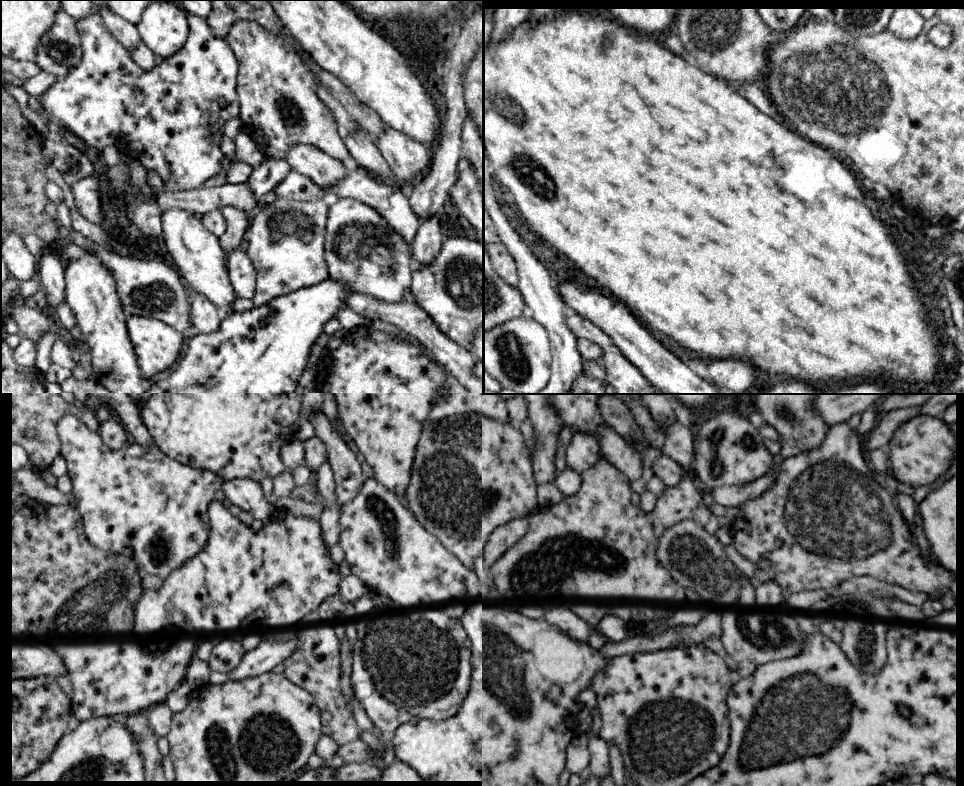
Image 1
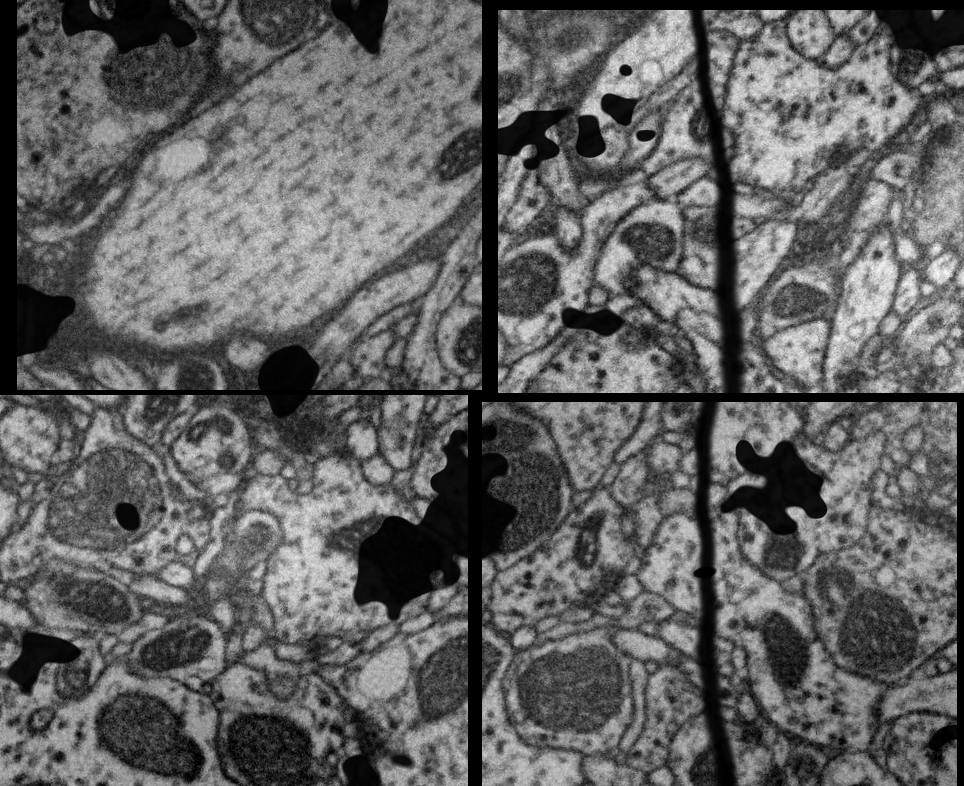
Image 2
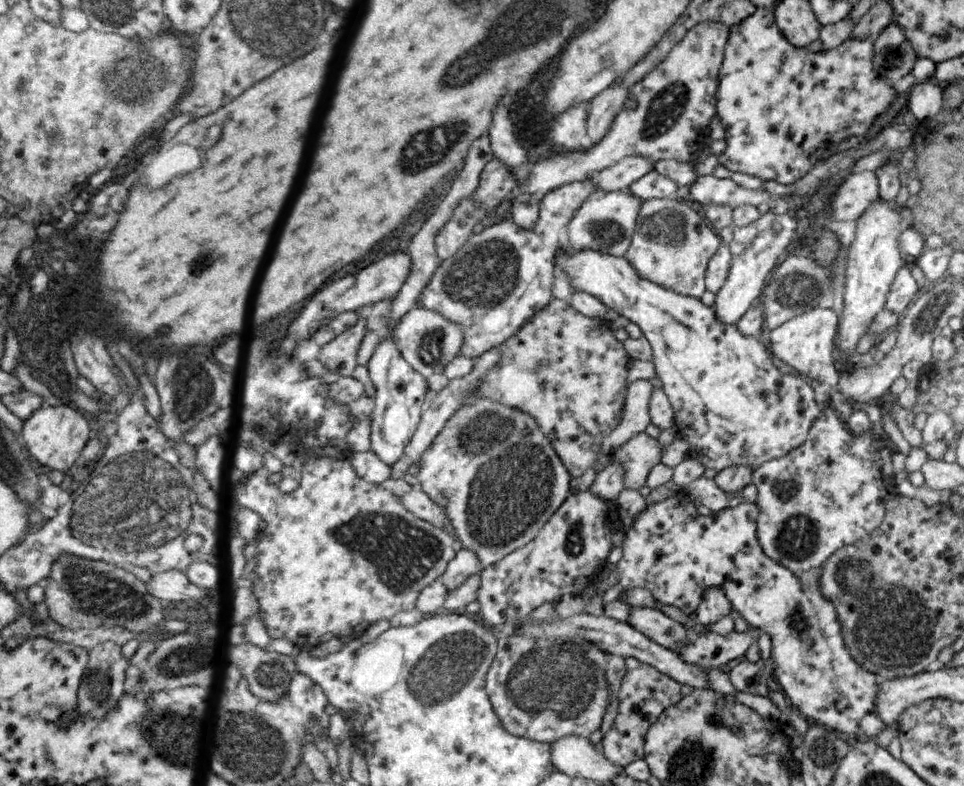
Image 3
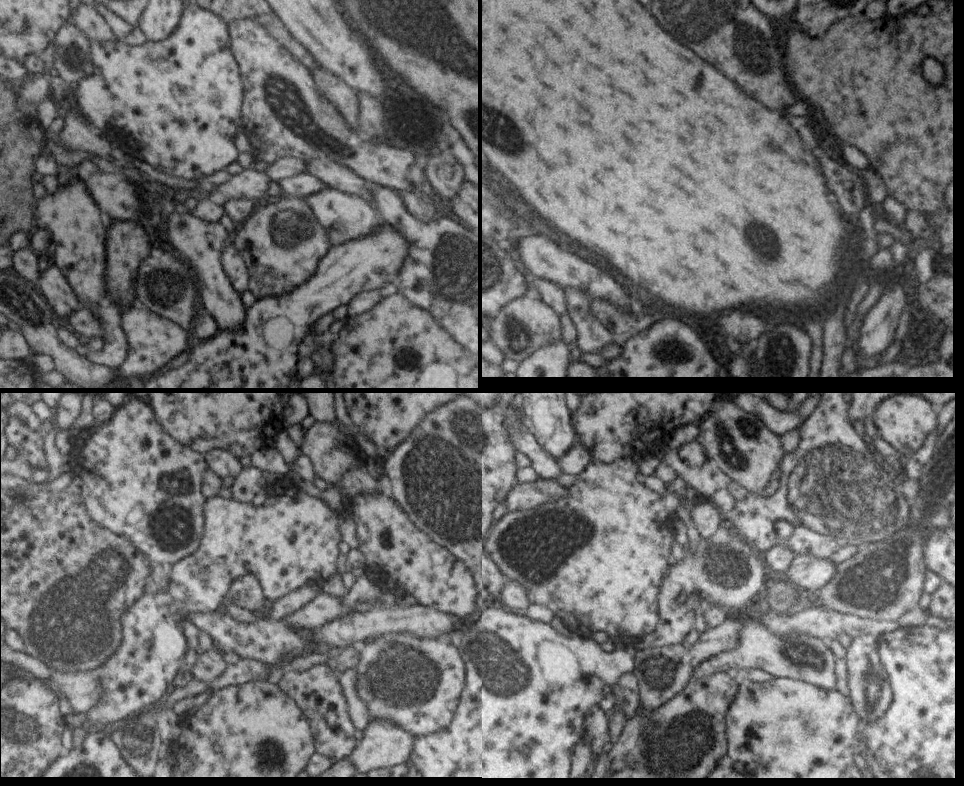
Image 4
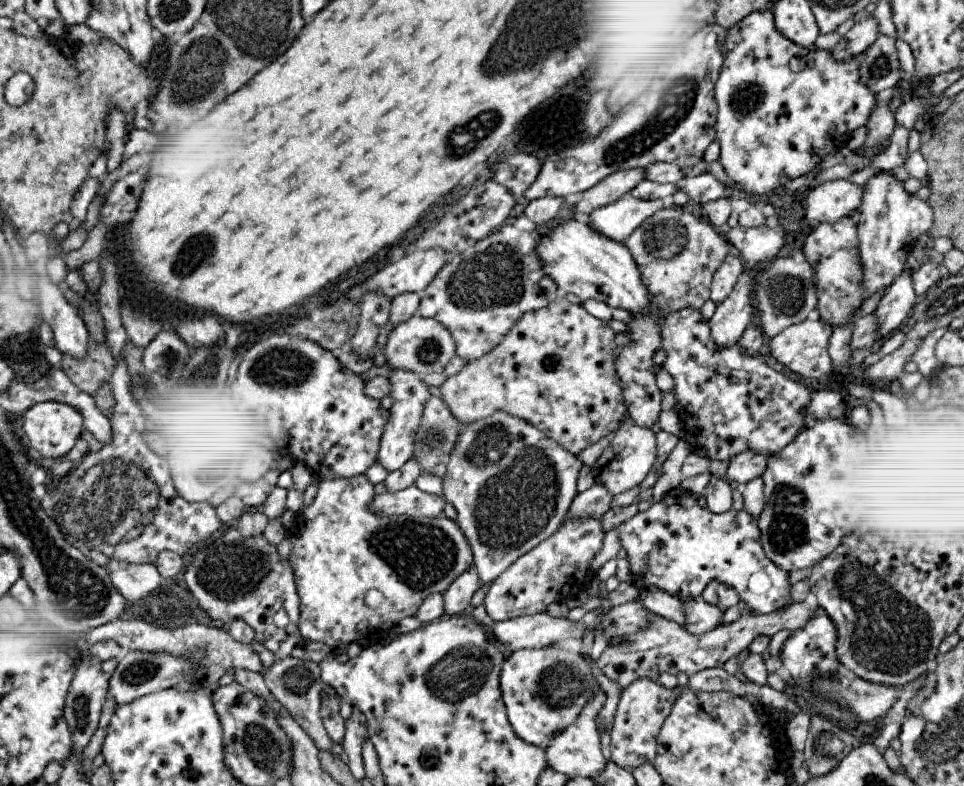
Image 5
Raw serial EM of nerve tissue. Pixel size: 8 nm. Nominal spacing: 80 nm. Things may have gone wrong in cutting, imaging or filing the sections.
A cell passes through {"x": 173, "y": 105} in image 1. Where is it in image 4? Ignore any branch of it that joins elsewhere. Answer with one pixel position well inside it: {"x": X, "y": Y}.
{"x": 177, "y": 104}

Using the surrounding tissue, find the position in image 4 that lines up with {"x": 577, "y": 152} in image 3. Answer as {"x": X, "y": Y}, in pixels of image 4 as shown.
{"x": 372, "y": 149}

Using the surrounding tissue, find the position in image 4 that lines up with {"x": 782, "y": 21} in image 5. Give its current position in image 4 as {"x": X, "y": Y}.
{"x": 177, "y": 16}

